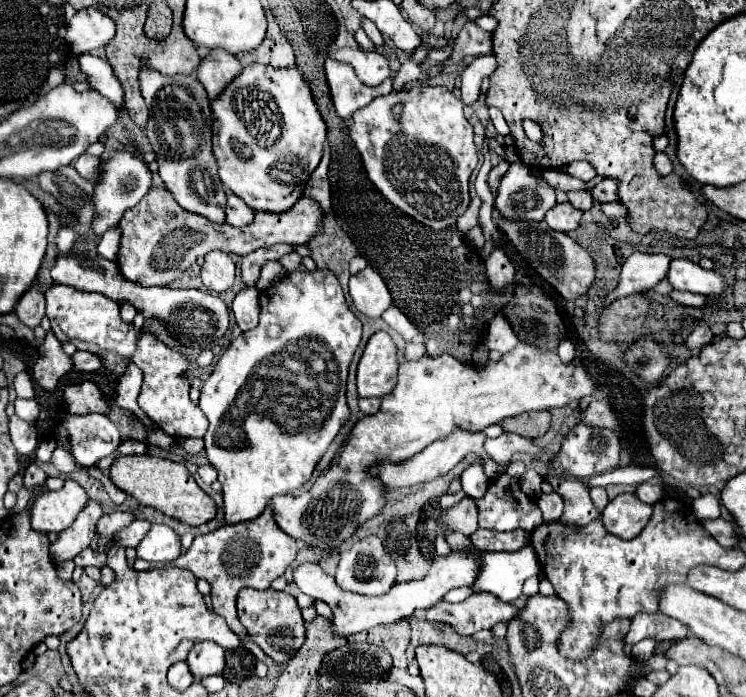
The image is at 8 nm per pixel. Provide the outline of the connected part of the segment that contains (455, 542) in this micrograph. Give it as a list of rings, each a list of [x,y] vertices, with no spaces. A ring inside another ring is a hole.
[[[446,533],[446,541],[450,543],[450,547],[452,549],[462,549],[462,551],[468,551],[470,547],[472,547],[472,541],[470,541],[470,537],[466,537],[466,535],[460,535],[460,533]]]

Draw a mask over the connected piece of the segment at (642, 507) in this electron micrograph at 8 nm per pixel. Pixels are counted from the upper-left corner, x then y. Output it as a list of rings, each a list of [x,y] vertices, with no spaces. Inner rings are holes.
[[[624,493],[612,499],[604,511],[602,511],[602,523],[604,527],[618,535],[620,539],[632,539],[640,535],[640,531],[650,521],[652,507],[642,503],[636,495]]]

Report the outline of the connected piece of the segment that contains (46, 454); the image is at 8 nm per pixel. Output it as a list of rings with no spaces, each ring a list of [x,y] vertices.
[[[42,439],[38,449],[36,449],[36,457],[40,461],[50,461],[50,455],[52,455],[54,449],[56,449],[56,441],[54,439]]]

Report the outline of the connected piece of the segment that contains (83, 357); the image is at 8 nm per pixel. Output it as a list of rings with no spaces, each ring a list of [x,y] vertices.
[[[76,351],[72,355],[72,361],[74,361],[74,369],[76,371],[86,371],[86,373],[92,373],[92,371],[98,371],[102,367],[102,361],[92,355],[92,353],[82,353],[82,351]]]

